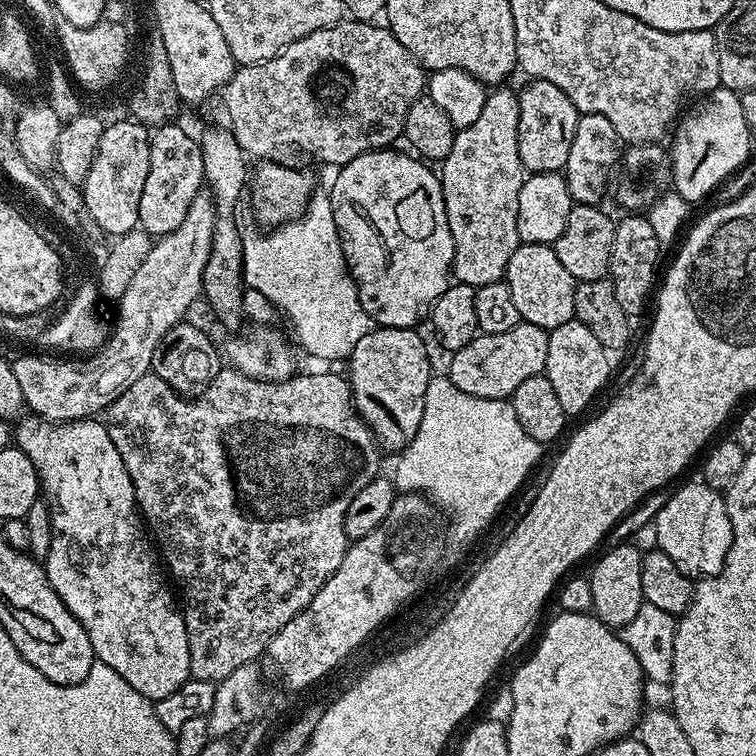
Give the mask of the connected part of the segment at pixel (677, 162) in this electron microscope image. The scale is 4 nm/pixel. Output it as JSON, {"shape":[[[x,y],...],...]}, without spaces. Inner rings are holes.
{"shape":[[[719,86],[697,99],[683,113],[671,137],[672,183],[675,195],[685,202],[708,196],[731,172],[736,172],[752,152],[753,129],[749,128],[742,112],[741,93]],[[676,132],[676,137],[675,136]]]}

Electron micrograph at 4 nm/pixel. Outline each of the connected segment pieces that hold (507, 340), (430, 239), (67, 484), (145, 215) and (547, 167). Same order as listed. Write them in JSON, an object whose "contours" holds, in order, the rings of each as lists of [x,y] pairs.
{"contours":[[[[521,323],[503,334],[478,334],[462,350],[451,353],[446,375],[458,390],[478,398],[508,400],[526,378],[543,373],[549,329]]],[[[373,150],[364,152],[358,158],[343,165],[336,176],[336,181],[330,187],[332,207],[334,208],[334,222],[340,235],[340,245],[344,251],[344,261],[348,263],[348,271],[352,274],[352,281],[356,283],[358,298],[362,302],[362,310],[366,310],[368,317],[381,328],[416,328],[419,320],[429,315],[434,302],[447,290],[452,276],[452,259],[454,258],[454,238],[450,234],[450,222],[446,218],[446,206],[442,198],[442,186],[439,175],[432,172],[423,159],[396,150]]],[[[28,414],[28,417],[17,428],[15,425],[14,444],[15,447],[21,448],[26,453],[30,458],[30,462],[34,462],[36,473],[40,475],[42,496],[48,505],[48,514],[52,517],[52,541],[50,542],[50,554],[46,561],[50,586],[54,586],[54,590],[60,595],[62,602],[70,610],[70,614],[74,614],[74,618],[78,618],[78,622],[86,630],[97,661],[110,666],[115,673],[121,674],[122,678],[125,678],[126,682],[130,683],[136,693],[142,694],[148,700],[155,702],[166,699],[191,677],[189,670],[190,646],[188,645],[188,635],[184,625],[184,613],[179,607],[172,608],[173,589],[166,579],[161,557],[158,555],[145,525],[142,523],[142,517],[136,507],[136,495],[134,494],[134,486],[130,482],[130,474],[126,474],[122,454],[118,454],[107,427],[96,418],[53,422],[35,414]]],[[[167,122],[159,125],[151,133],[151,138],[150,174],[146,174],[142,202],[138,202],[138,218],[139,227],[149,236],[159,238],[170,234],[170,230],[178,230],[186,210],[190,210],[190,202],[201,195],[206,183],[200,140],[196,136],[192,137],[186,129],[179,128],[176,122]]],[[[529,79],[524,89],[519,89],[520,117],[518,118],[518,154],[522,158],[525,173],[560,172],[570,158],[570,142],[574,142],[574,130],[578,130],[581,113],[577,112],[574,102],[554,86],[554,82]]]]}

